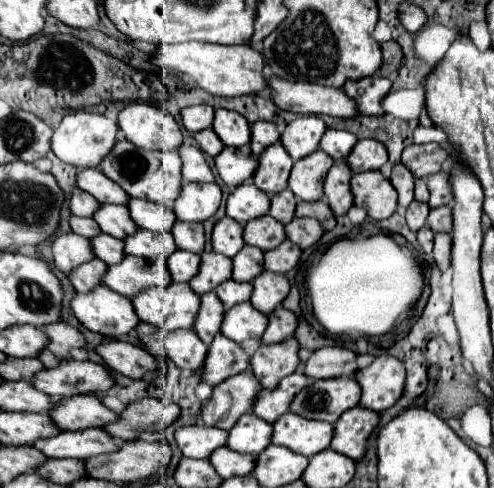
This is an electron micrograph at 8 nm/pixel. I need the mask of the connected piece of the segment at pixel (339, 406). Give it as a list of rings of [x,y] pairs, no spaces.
[[[351,376],[313,380],[311,386],[293,398],[291,412],[309,420],[325,420],[335,424],[345,410],[357,406],[359,398],[361,388],[357,388],[357,380]]]

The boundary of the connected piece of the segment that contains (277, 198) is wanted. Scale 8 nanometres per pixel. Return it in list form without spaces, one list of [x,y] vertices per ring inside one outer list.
[[[287,188],[287,190],[271,196],[271,210],[269,210],[269,214],[275,220],[279,220],[279,222],[289,224],[293,220],[293,216],[295,216],[295,206],[297,206],[295,194]]]

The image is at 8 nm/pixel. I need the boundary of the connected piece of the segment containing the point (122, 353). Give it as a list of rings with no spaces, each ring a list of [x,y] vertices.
[[[109,340],[109,342],[103,342],[97,348],[97,352],[101,354],[101,358],[111,370],[125,374],[129,378],[145,378],[145,374],[161,368],[161,362],[153,354],[129,342]]]

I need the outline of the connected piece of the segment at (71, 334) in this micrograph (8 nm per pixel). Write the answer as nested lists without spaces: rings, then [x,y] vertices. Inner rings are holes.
[[[65,322],[49,324],[43,330],[51,338],[51,344],[39,356],[39,360],[45,364],[45,368],[53,368],[53,364],[61,364],[61,360],[71,358],[71,354],[69,354],[71,348],[85,348],[85,344],[87,344],[85,336],[77,328],[65,324]]]

